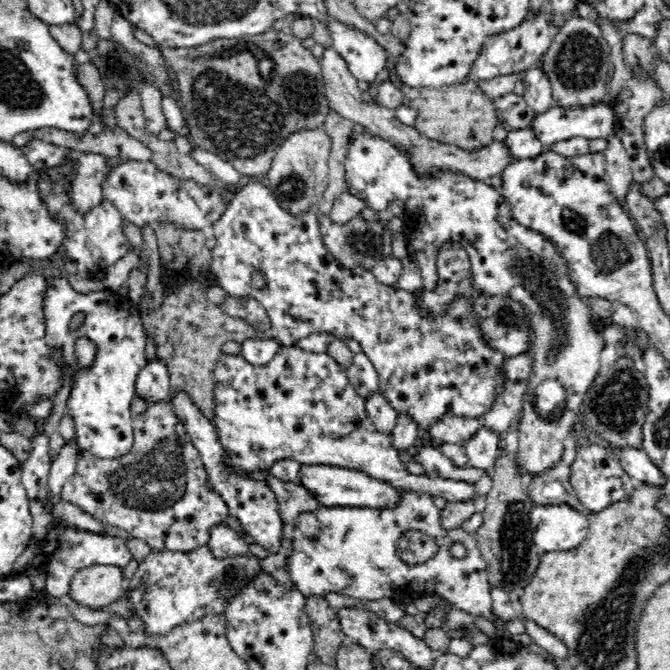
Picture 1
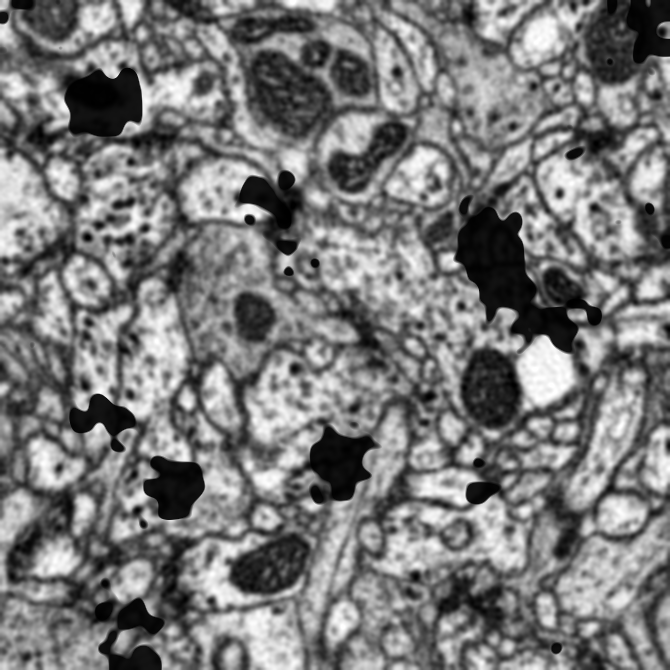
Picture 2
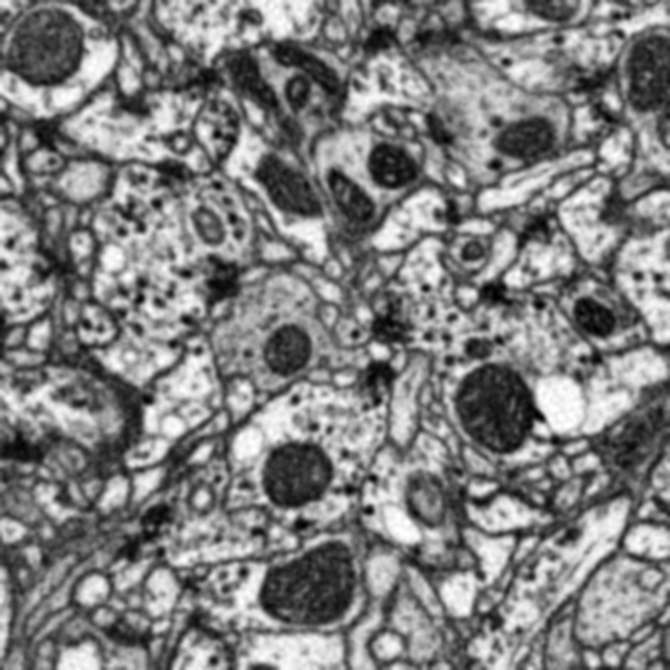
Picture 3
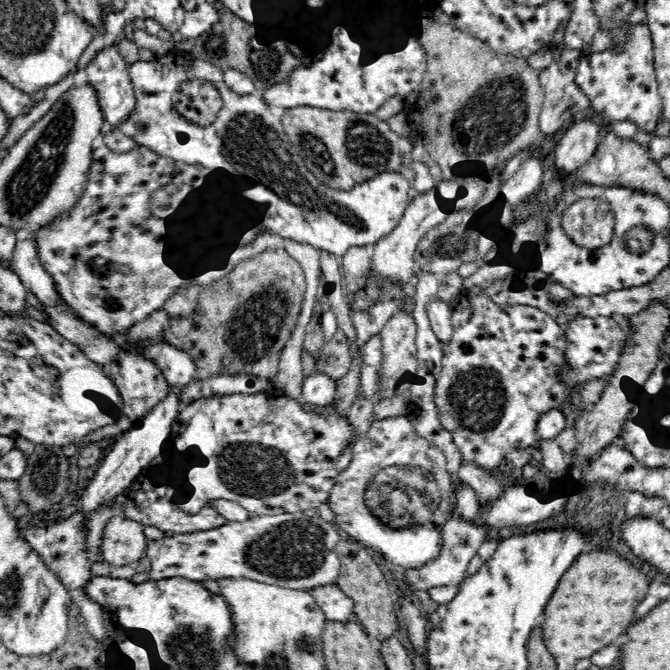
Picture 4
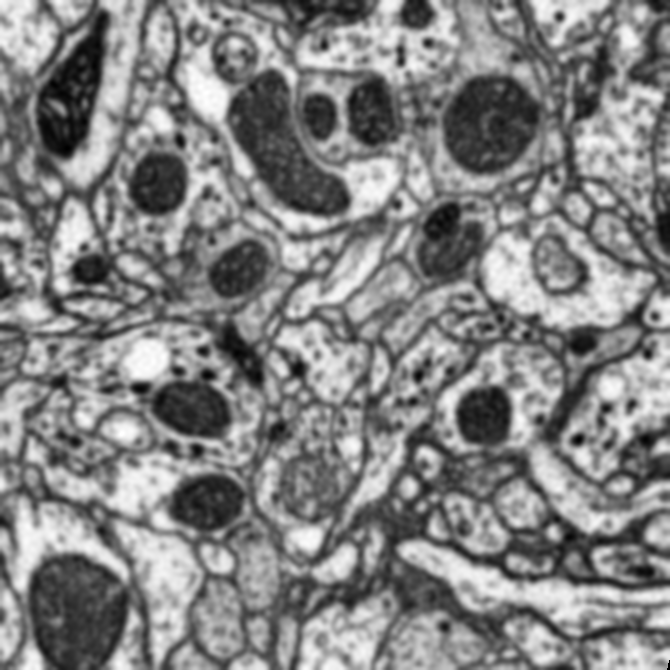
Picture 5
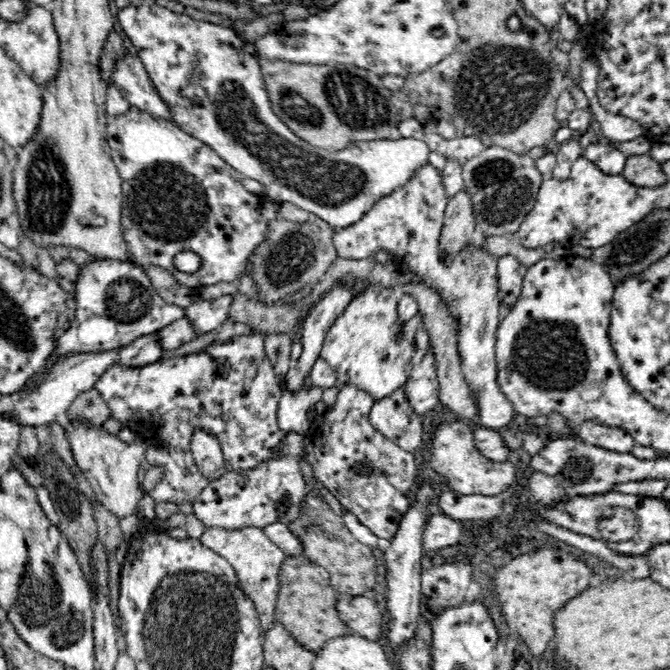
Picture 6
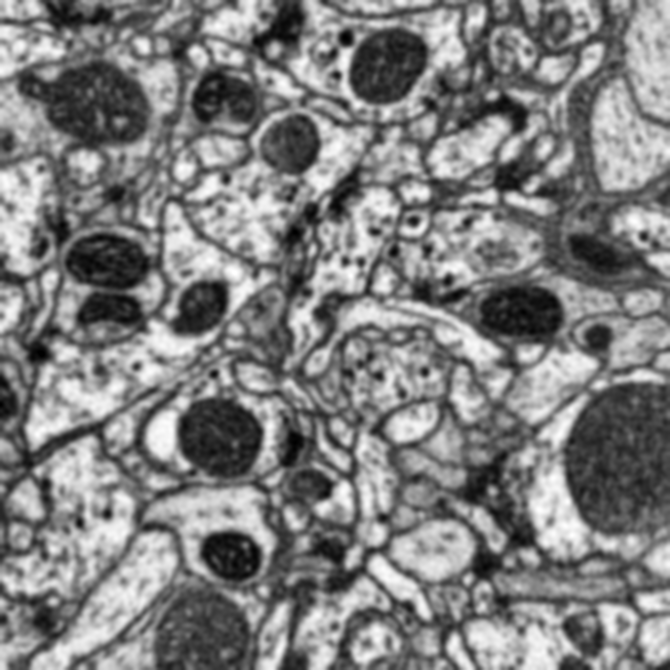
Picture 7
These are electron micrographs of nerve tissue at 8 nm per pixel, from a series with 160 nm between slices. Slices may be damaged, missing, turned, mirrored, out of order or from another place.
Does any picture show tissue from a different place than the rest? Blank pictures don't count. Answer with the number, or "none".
none

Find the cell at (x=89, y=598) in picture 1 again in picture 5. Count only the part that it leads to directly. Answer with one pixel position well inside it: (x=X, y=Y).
(x=6, y=430)

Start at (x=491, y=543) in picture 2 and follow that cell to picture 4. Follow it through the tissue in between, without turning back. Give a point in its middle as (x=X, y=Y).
(x=462, y=541)

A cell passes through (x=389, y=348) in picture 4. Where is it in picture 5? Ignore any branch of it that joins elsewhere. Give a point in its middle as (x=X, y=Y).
(x=392, y=282)

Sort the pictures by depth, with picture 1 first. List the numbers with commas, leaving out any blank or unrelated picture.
1, 2, 3, 4, 5, 6, 7

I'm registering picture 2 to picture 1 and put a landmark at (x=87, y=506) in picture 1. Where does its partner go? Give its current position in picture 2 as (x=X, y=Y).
(x=134, y=514)

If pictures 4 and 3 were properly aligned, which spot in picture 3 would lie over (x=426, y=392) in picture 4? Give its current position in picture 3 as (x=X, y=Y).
(x=442, y=388)

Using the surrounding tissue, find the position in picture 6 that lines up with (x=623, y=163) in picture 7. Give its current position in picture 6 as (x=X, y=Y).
(x=497, y=592)

